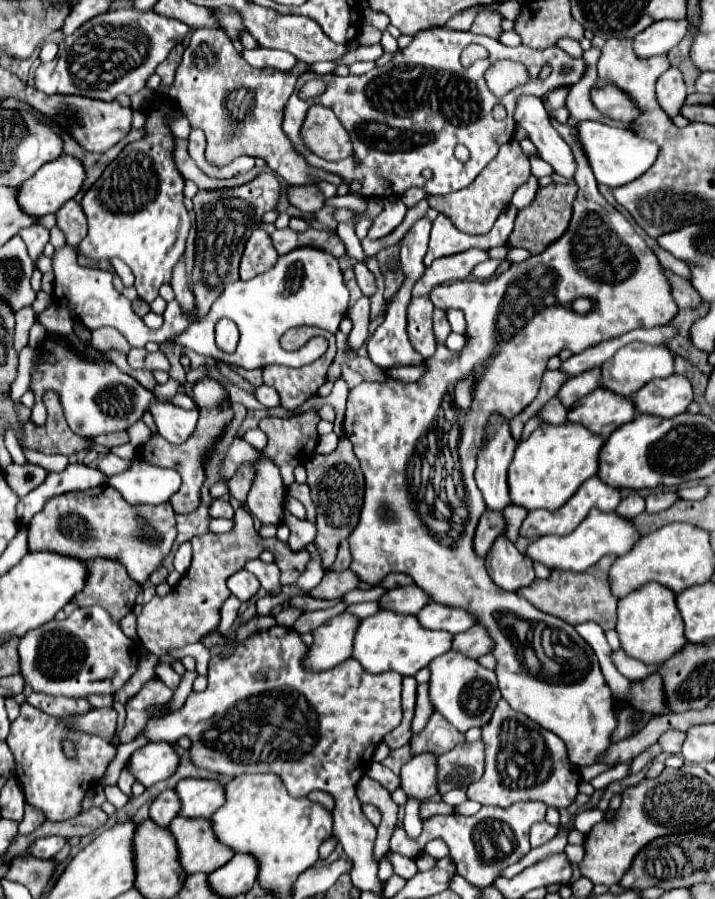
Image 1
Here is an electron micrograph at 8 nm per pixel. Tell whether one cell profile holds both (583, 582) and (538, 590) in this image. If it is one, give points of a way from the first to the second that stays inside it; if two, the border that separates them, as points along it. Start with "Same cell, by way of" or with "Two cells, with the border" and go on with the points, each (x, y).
Same cell, by way of (561, 596)

